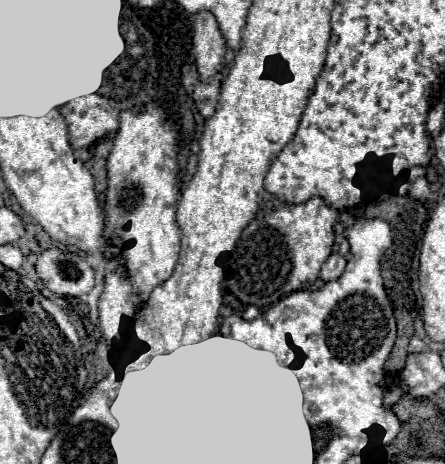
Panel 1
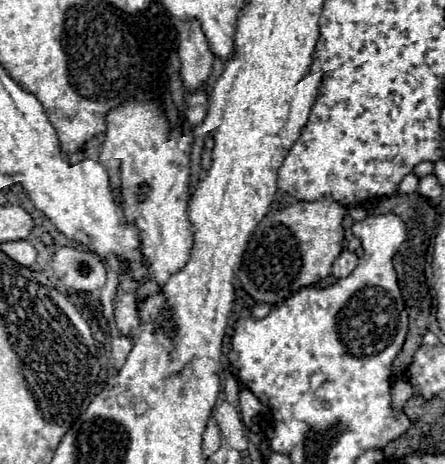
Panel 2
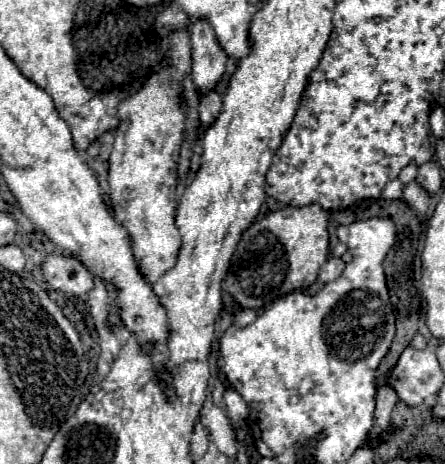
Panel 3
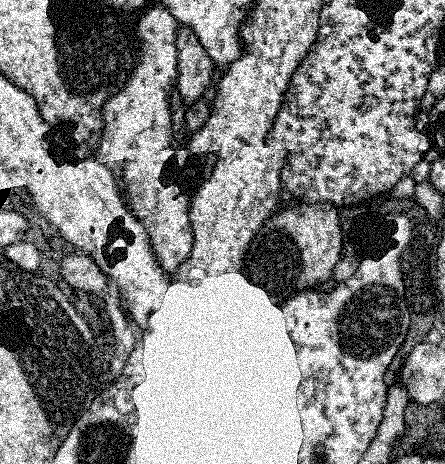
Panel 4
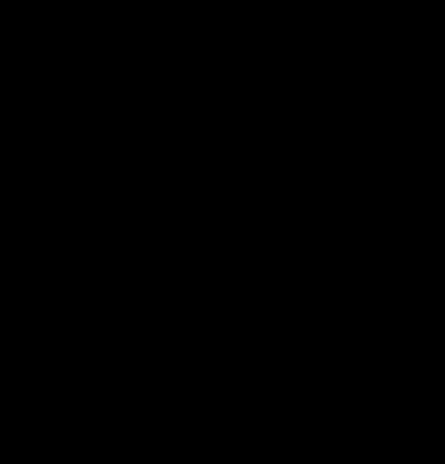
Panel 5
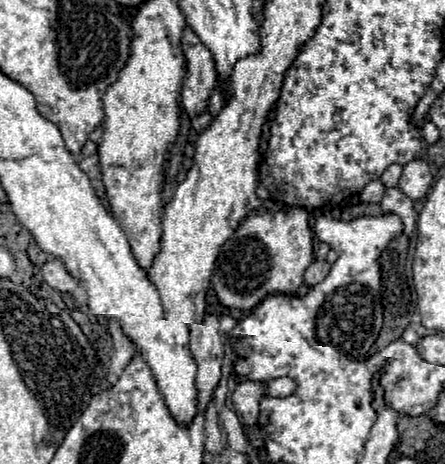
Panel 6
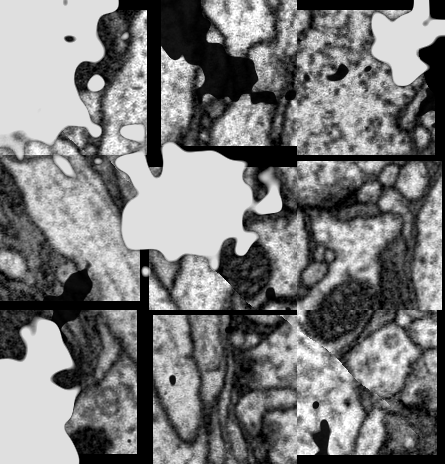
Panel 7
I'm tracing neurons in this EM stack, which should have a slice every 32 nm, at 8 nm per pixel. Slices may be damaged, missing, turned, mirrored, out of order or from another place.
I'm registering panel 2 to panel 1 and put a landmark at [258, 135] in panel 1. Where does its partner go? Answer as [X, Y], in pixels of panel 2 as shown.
[270, 131]

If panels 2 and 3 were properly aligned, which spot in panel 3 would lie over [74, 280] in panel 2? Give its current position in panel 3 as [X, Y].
[62, 284]

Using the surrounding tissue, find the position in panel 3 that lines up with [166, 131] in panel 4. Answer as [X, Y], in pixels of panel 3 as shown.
[180, 128]

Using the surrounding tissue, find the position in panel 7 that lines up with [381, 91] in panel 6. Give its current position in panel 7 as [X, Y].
[371, 94]

